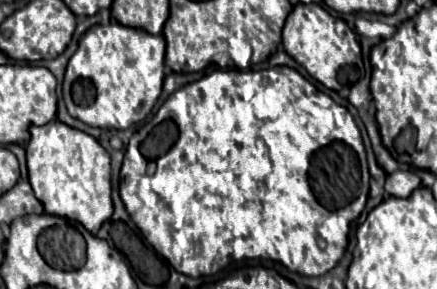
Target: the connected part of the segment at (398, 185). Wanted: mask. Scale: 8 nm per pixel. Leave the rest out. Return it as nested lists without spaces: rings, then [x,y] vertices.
[[[393,172],[386,177],[384,188],[391,196],[407,198],[415,188],[421,186],[421,178],[415,172]]]

